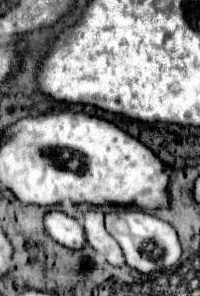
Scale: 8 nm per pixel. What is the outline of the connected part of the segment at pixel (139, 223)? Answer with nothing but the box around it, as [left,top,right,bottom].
[105,209,181,273]

